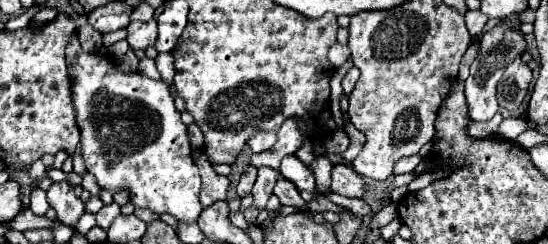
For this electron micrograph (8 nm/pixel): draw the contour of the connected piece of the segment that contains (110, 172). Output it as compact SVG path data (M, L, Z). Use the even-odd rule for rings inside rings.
M78 50L76 52L76 60L70 64L68 62L68 70L72 70L72 76L74 76L74 82L70 86L72 90L72 106L74 106L74 112L76 112L76 124L80 128L80 144L82 144L82 158L84 158L84 164L88 168L90 174L94 174L96 182L100 188L116 194L120 190L128 190L130 192L130 202L138 208L150 208L152 212L156 214L172 214L174 218L178 218L180 222L194 222L200 212L202 212L202 206L200 206L200 200L198 200L198 192L200 192L200 172L194 164L194 158L192 158L192 150L190 150L190 140L188 140L188 130L186 126L182 124L180 120L180 112L176 110L174 106L174 98L170 94L170 88L166 82L156 82L140 72L122 72L118 68L118 64L112 62L112 56L108 54L100 54L100 52L84 52L84 50Z

